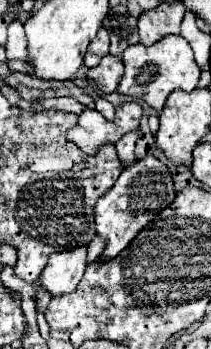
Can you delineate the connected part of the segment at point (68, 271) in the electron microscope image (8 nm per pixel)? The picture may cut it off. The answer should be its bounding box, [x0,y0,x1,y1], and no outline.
[39,246,89,296]

